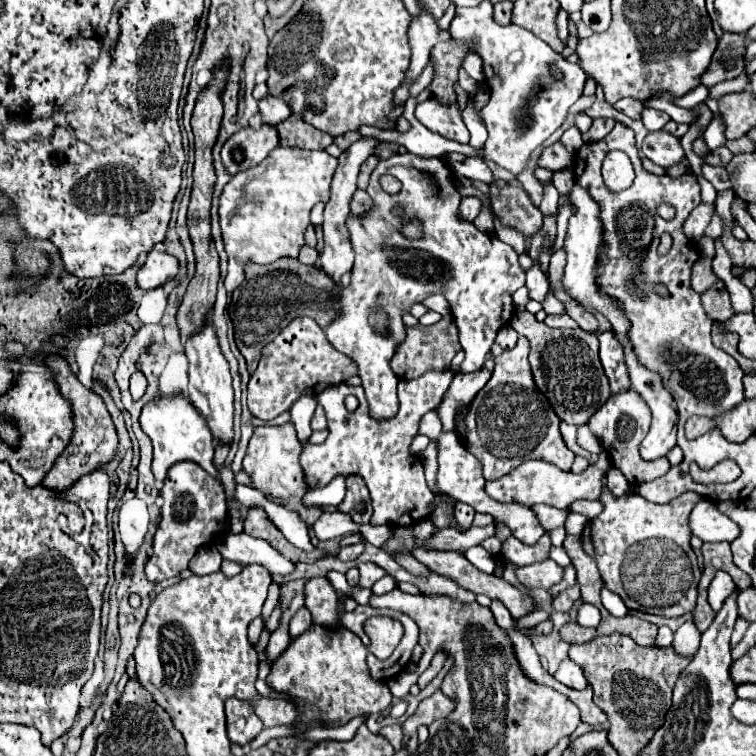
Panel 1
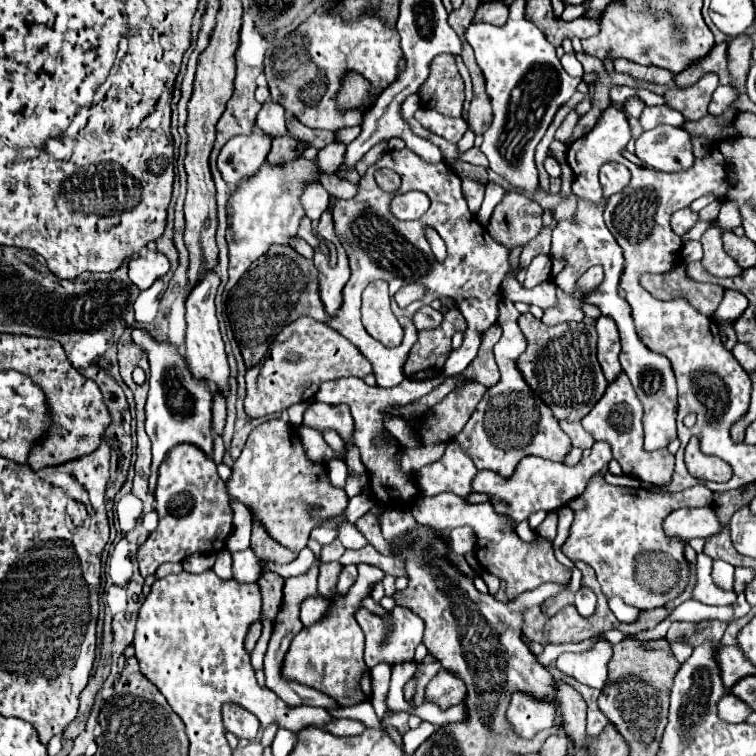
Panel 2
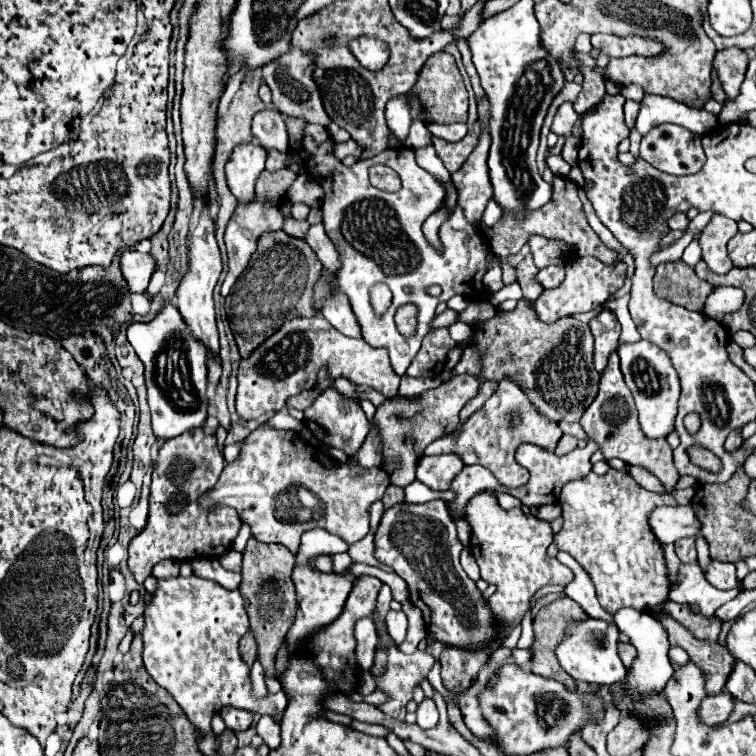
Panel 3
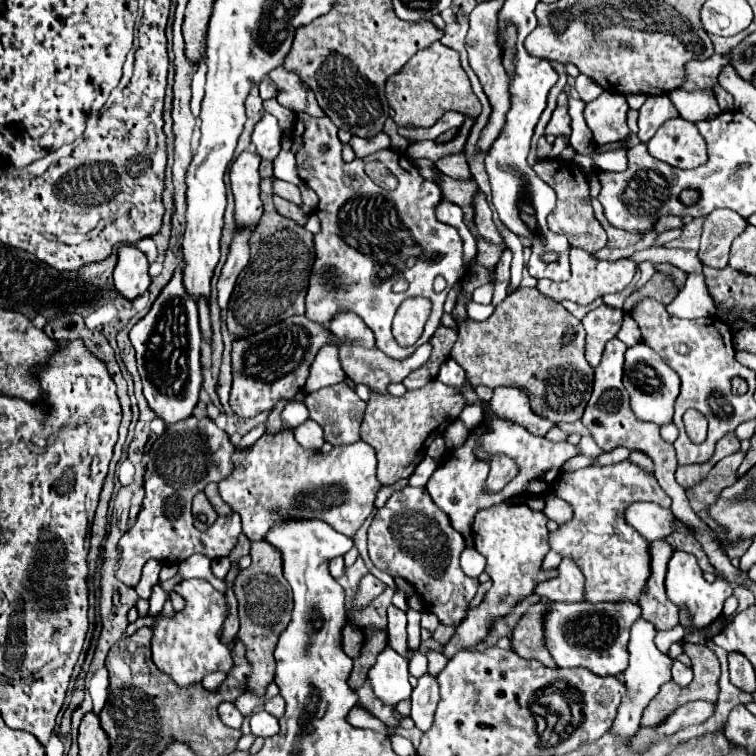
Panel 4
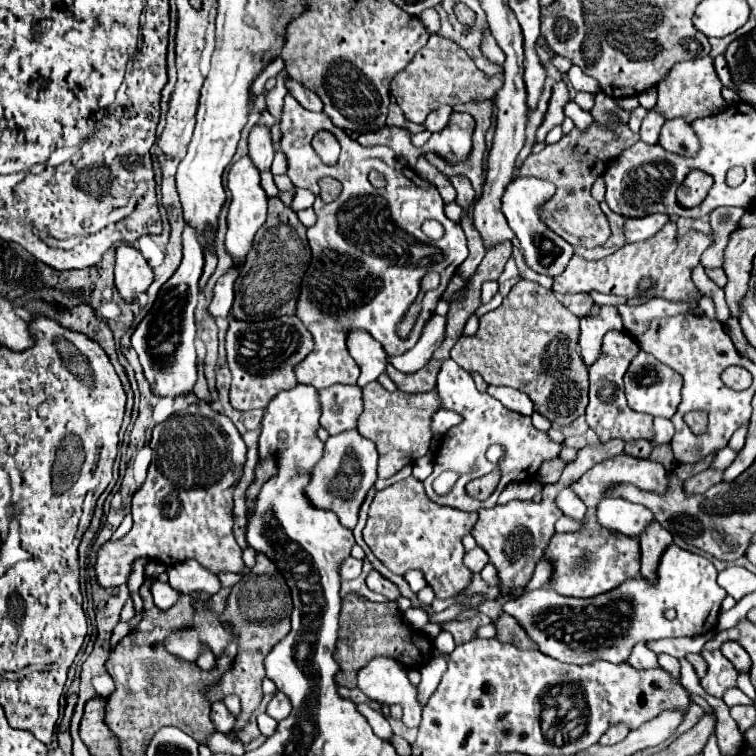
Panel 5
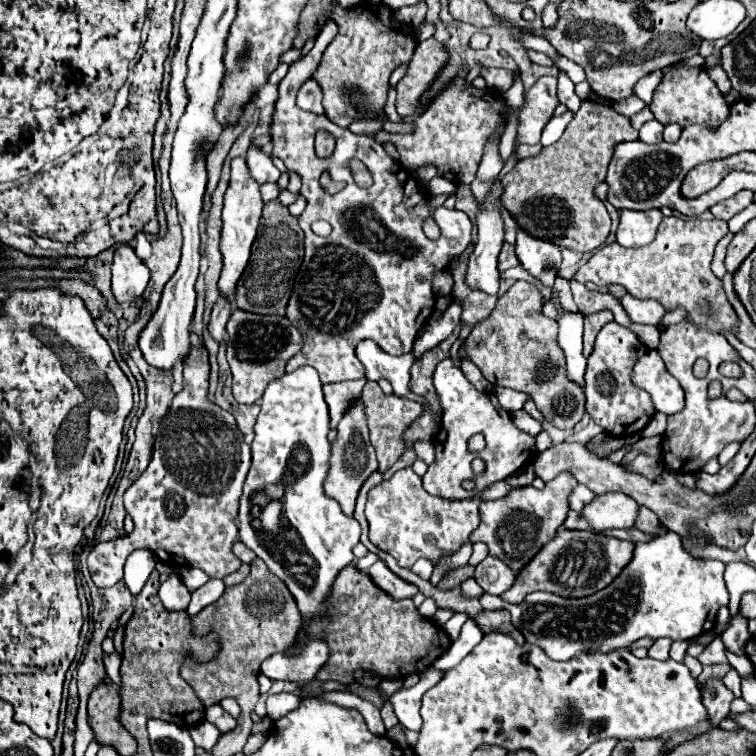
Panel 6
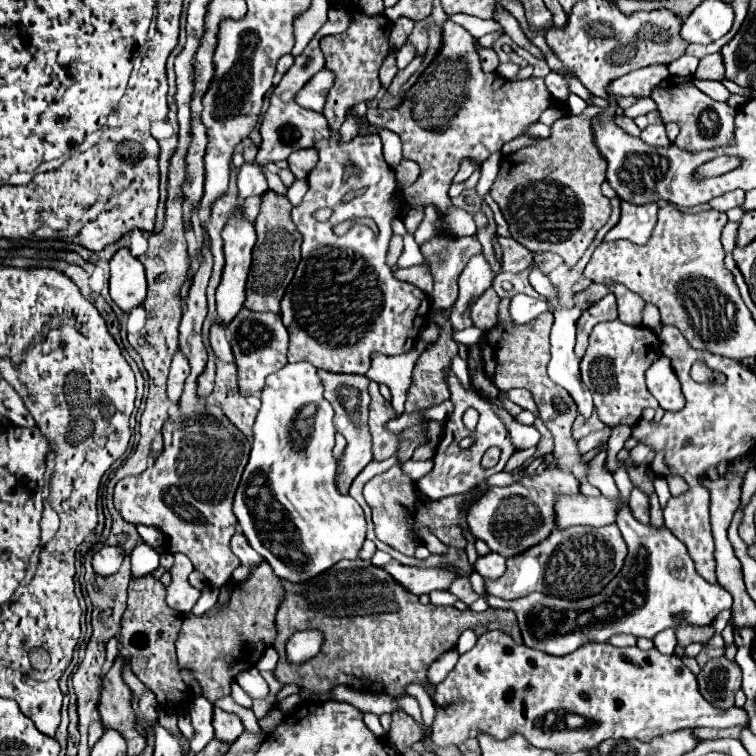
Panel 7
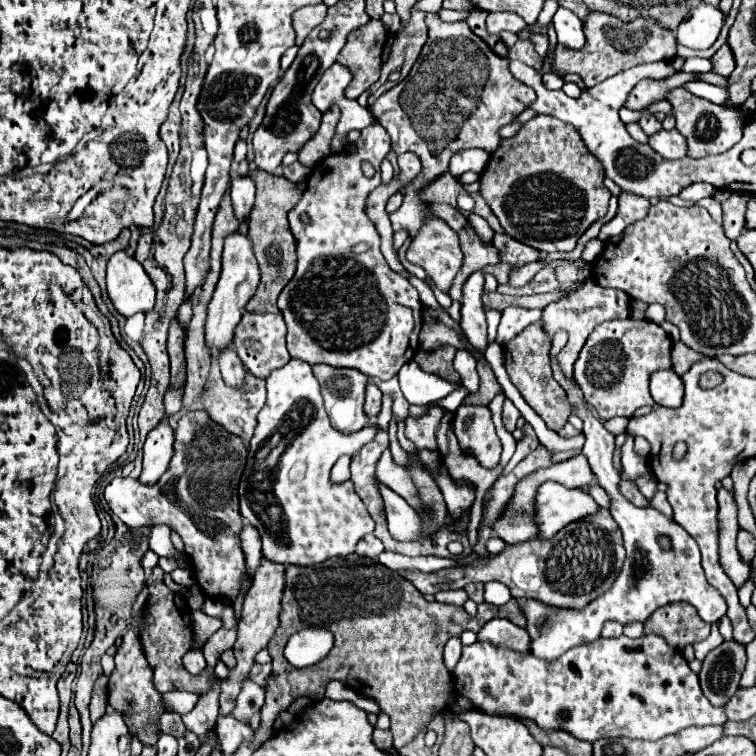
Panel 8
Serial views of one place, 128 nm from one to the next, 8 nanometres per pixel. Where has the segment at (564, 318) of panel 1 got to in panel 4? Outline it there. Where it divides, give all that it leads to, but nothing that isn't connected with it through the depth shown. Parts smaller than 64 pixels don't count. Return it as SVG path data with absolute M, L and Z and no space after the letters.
M580 248L570 250L570 268L572 268L572 276L570 276L568 282L538 280L536 288L542 290L542 294L548 296L554 302L570 300L570 302L586 306L586 304L592 304L596 298L602 298L606 294L622 292L630 284L634 272L636 272L636 264L632 260L626 260L626 258L620 258L620 260L614 260L614 262L598 260L598 258L594 258L592 254L588 254L588 252L580 250Z

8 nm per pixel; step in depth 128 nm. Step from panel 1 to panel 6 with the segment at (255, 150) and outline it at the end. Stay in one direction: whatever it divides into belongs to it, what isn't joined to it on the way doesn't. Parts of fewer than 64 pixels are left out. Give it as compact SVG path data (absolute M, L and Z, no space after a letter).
M234 158L232 160L232 176L230 176L230 186L226 190L224 196L224 210L222 210L222 240L220 240L220 252L224 258L224 268L222 268L222 276L218 282L218 288L224 296L234 296L234 288L238 278L242 276L248 258L250 258L250 248L252 242L256 238L258 232L258 224L260 224L260 214L262 214L262 196L260 196L260 186L258 182L250 176L250 170L246 168L246 160L244 158Z

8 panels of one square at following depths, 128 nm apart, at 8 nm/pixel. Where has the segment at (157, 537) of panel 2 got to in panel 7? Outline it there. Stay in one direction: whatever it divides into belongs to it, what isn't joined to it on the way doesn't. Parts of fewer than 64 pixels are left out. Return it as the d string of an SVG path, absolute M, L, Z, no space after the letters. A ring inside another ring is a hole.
M208 242L202 248L202 258L204 260L202 260L200 268L194 272L190 292L184 300L186 304L184 304L184 314L182 314L182 322L180 322L180 348L190 364L190 374L186 378L176 414L170 416L162 428L164 450L156 458L156 462L150 464L142 474L128 476L116 484L114 506L124 520L130 520L132 524L144 524L144 526L154 526L154 528L162 530L166 536L166 550L170 554L180 552L180 554L188 556L190 562L194 564L194 570L202 572L208 578L210 586L222 588L228 584L232 572L240 566L240 560L230 550L230 538L236 534L236 526L238 526L236 516L232 512L232 500L234 500L234 492L240 484L240 476L248 464L250 444L248 444L246 436L242 436L242 432L238 432L238 428L234 428L234 424L230 424L230 420L226 420L226 414L218 406L202 402L196 394L198 376L204 372L204 366L208 360L208 354L206 354L206 348L202 342L202 334L200 334L202 322L206 318L206 286L208 286L208 278L212 272L212 254L208 248ZM102 546L92 556L92 568L98 576L112 576L122 566L126 554L118 546Z

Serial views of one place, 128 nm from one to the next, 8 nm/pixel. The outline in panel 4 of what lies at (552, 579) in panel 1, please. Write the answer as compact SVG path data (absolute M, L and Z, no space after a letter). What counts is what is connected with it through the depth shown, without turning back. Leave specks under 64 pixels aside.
M502 502L502 504L494 504L490 508L482 508L476 512L474 526L472 526L474 548L486 558L484 572L490 574L492 588L486 592L480 606L476 606L474 610L468 612L466 620L456 628L454 636L444 646L442 654L448 660L450 660L450 656L454 656L454 652L474 650L474 646L478 642L488 638L488 634L498 618L508 616L520 600L534 594L534 588L540 582L552 580L558 576L558 568L542 570L542 560L550 550L546 522L548 522L548 518L542 512L534 512L526 504L506 506Z

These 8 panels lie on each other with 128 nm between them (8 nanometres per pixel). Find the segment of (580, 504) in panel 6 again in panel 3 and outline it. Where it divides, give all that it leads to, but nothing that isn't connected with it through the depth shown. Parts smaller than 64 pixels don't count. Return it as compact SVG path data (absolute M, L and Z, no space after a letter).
M548 504L548 506L542 506L538 512L536 512L536 518L542 518L546 522L552 522L554 518L558 518L562 514L562 508L560 504Z

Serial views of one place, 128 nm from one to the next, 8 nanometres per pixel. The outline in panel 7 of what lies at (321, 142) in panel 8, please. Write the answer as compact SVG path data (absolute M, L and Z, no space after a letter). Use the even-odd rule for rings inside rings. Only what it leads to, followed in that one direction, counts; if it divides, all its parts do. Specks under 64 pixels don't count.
M352 12L350 28L338 36L324 38L324 58L326 70L334 72L334 84L328 92L324 116L332 130L338 130L346 118L346 112L360 102L374 100L380 90L379 70L384 58L390 52L390 32L392 22L384 14L366 16L362 12ZM314 148L292 152L292 154L290 154L290 158L288 158L290 170L292 170L292 174L296 176L296 180L306 178L306 176L308 176L308 172L316 166L316 162L318 162L318 152L316 152Z

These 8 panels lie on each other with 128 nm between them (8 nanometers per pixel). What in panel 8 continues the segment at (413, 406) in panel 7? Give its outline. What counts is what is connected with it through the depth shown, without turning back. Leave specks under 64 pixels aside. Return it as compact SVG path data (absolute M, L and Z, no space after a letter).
M440 346L432 352L418 350L414 356L414 362L428 374L434 374L446 382L456 382L456 380L460 380L460 376L452 366L454 354L456 354L454 346Z

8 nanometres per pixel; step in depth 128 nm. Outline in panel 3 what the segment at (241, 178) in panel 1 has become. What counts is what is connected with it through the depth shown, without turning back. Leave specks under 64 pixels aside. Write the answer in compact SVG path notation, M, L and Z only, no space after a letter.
M254 198L252 202L248 204L238 204L238 208L234 210L234 216L230 218L228 226L226 226L226 248L228 248L228 276L222 284L222 296L228 296L230 288L234 286L234 282L238 280L238 276L246 270L256 246L258 246L258 240L260 240L260 234L264 232L276 232L276 230L282 230L284 226L284 212L282 212L282 202L280 200L278 204L262 204L258 198Z

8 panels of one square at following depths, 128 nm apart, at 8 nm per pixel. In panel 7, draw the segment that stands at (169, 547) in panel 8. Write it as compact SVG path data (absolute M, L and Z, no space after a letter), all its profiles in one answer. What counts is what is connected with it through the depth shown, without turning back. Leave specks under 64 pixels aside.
M137 525L136 528L140 537L142 537L146 544L152 546L158 552L163 552L165 550L165 538L160 530L144 525Z

